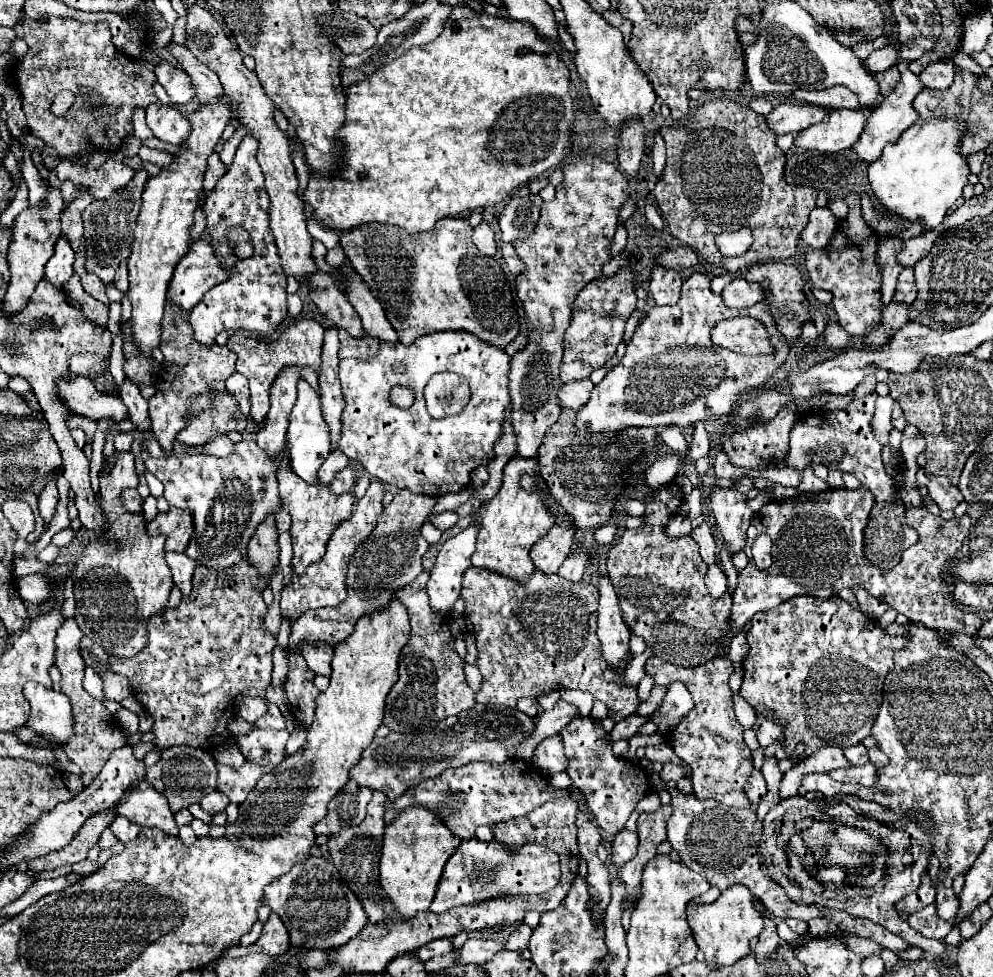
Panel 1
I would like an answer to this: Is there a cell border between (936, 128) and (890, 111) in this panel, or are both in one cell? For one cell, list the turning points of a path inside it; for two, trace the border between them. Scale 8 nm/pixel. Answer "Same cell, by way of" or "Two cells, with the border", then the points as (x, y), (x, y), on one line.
Two cells, with the border (870, 164), (879, 159), (883, 154), (884, 148), (889, 143), (895, 143), (896, 140), (899, 140), (899, 137), (920, 118)

